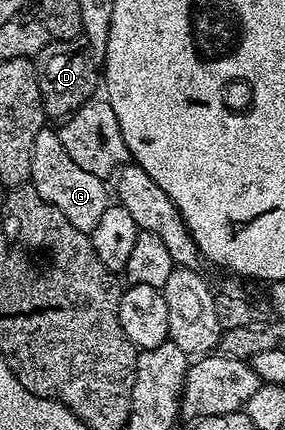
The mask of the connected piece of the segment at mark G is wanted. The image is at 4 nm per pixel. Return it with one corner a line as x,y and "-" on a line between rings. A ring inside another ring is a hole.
43,129
35,137
29,178
39,197
55,205
55,209
59,209
59,213
63,213
63,217
67,217
67,221
71,221
71,225
80,231
92,233
95,225
99,225
99,217
103,217
105,210
111,206
111,191
105,188
106,180
79,169
79,165
67,157
67,149
63,149
56,130

